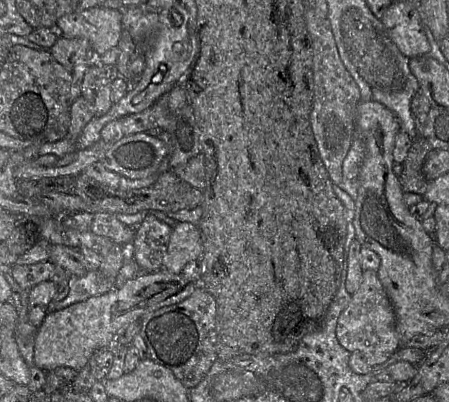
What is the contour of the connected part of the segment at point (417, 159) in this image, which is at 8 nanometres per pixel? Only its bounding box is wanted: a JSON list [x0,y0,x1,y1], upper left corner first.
[399,136,433,195]

